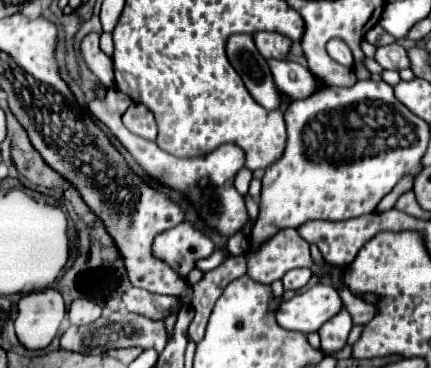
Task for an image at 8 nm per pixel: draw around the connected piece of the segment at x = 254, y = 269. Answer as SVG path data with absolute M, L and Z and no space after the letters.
M291 228L279 230L275 236L267 238L267 242L263 242L259 248L251 248L247 252L247 274L255 282L271 284L283 278L285 272L303 266L327 278L323 270L313 266L313 260L307 248L309 244L297 234L297 230L291 230Z

